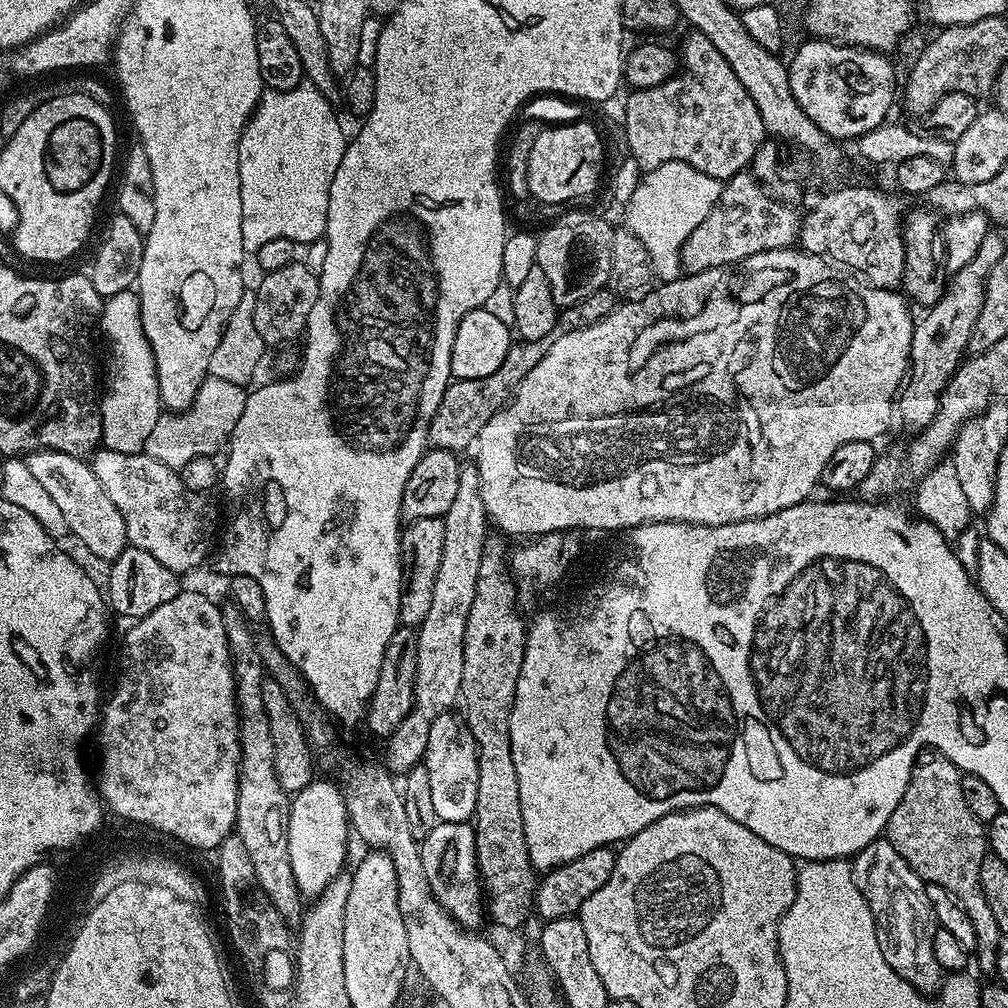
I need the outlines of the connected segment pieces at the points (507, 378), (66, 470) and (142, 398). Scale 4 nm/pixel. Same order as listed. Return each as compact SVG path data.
M607 286L599 288L593 296L588 296L585 300L579 300L574 306L563 309L559 313L554 330L550 330L550 334L546 334L546 338L520 340L513 343L502 366L498 366L498 370L494 370L494 374L486 374L486 378L453 379L444 392L442 402L433 414L432 420L428 423L429 445L433 448L445 448L457 454L463 453L463 448L471 449L475 445L477 436L480 435L482 426L486 426L486 422L490 422L490 418L499 408L507 405L517 386L526 378L526 374L530 374L530 370L534 370L534 366L538 366L538 362L542 362L542 358L546 358L550 346L554 346L554 342L558 338L606 318L617 306L616 293Z
M53 448L29 451L26 459L35 480L48 491L50 498L54 498L58 510L62 510L62 518L66 518L68 523L68 532L76 535L88 547L90 555L111 562L122 554L124 548L129 547L126 522L95 477L91 463Z
M129 290L114 294L103 301L98 321L108 343L108 381L103 381L100 409L100 438L103 447L119 452L140 452L150 430L158 426L162 414L160 379L150 342L142 330L140 297Z

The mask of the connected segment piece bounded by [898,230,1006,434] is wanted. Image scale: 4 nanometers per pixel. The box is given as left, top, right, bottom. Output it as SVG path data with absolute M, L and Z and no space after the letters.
M989 230L986 238L982 238L982 246L978 246L974 258L962 266L962 270L951 273L948 285L944 288L944 297L933 308L927 309L921 320L919 317L915 321L910 371L898 396L898 420L909 428L909 433L918 433L934 422L940 409L940 395L968 352L974 322L978 322L978 310L982 310L984 287L990 270L998 266L998 258L1002 258L1005 251L1003 238L996 230Z

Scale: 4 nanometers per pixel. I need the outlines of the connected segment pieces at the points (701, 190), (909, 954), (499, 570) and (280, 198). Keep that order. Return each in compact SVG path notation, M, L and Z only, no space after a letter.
M666 162L657 168L647 169L641 175L626 206L626 228L634 233L642 246L646 246L652 259L652 267L661 281L680 279L680 248L694 226L698 226L698 222L702 222L702 218L706 218L706 214L714 210L723 189L724 184L721 181L710 178L710 174L694 170L694 166L686 162Z
M886 838L870 842L861 852L857 852L851 861L854 882L858 890L862 890L862 898L870 906L872 916L876 919L878 946L882 950L882 958L890 962L890 966L910 986L925 994L939 993L942 987L942 969L934 958L932 935L934 917L928 901L928 889L918 874L894 850L894 846Z
M489 539L484 545L482 562L478 570L478 586L474 590L474 602L470 602L470 614L466 618L466 634L464 635L464 665L462 666L462 686L460 687L460 700L464 709L462 715L468 721L468 729L476 743L476 757L478 758L478 802L476 803L476 814L474 817L474 827L476 829L476 866L480 873L483 891L486 893L486 912L493 916L504 928L519 929L526 923L534 912L534 889L538 883L537 873L530 862L530 854L526 850L526 834L524 833L524 823L522 822L522 802L518 798L518 774L514 774L514 762L512 761L512 751L510 750L510 714L514 706L516 697L516 687L518 678L522 670L522 658L524 657L524 647L526 646L526 620L520 617L520 612L516 609L516 596L518 597L518 585L510 571L510 560L504 556L504 548L498 541Z
M311 86L285 92L265 91L236 146L238 174L242 194L242 246L245 253L255 254L273 238L290 238L298 246L312 244L328 230L330 182L338 174L338 162L346 147L344 128L336 117L334 104Z

